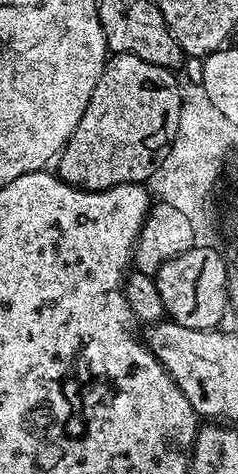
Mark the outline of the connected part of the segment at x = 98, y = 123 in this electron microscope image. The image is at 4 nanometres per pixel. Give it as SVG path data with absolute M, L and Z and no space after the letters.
M117 53L109 56L104 63L102 79L98 79L98 87L94 87L94 95L90 95L90 103L86 103L86 111L78 127L58 154L58 176L67 185L77 185L90 191L149 181L159 164L166 159L178 131L182 85L176 82L176 76L173 70L146 63L146 59L138 59L138 55Z

